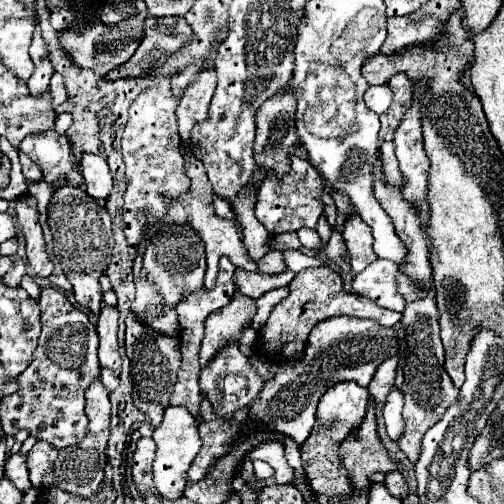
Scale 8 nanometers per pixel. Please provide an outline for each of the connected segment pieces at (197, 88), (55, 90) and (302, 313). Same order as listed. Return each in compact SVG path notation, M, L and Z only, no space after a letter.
M202 71L180 99L176 115L178 115L178 133L182 137L182 143L190 143L192 127L208 119L208 107L214 95L214 87L216 87L216 73Z
M58 73L52 75L52 83L50 83L50 95L52 95L52 107L54 113L60 113L62 103L66 101L66 89L64 89L64 81L58 77Z
M326 265L308 267L308 269L302 269L300 273L296 273L296 277L290 281L290 295L286 299L282 299L278 305L274 305L266 325L260 331L261 346L258 346L258 349L263 350L264 348L266 350L268 347L282 349L283 346L281 345L296 341L297 353L301 354L304 352L304 347L306 347L308 333L312 331L312 327L318 321L341 315L374 319L380 325L386 325L386 327L392 327L400 319L400 313L382 309L376 303L372 303L368 297L346 293L342 277L338 273L334 273L330 267L326 267Z

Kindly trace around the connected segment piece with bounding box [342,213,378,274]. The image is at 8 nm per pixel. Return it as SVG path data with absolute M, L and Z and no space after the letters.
M350 213L346 217L342 237L350 245L350 264L351 271L354 274L360 273L366 265L370 265L378 259L376 253L372 251L372 243L374 243L372 241L372 231L356 213Z

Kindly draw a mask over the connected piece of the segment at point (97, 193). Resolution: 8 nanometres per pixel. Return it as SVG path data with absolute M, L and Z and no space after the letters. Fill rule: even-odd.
M84 153L80 157L80 173L84 177L82 187L88 195L96 199L106 199L112 189L112 175L108 169L108 163L100 155Z

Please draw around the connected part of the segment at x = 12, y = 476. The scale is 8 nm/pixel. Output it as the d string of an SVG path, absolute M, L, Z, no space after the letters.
M12 455L8 457L8 461L4 463L4 477L8 481L12 481L22 493L26 493L30 489L30 479L28 479L28 469L26 469L26 457Z

